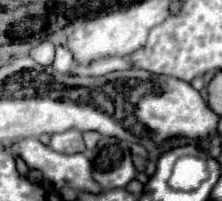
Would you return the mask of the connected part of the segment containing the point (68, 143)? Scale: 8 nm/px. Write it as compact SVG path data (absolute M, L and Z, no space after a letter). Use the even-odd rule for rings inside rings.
M70 129L64 135L52 135L50 147L58 153L82 153L84 151L82 133L76 131L76 129Z

